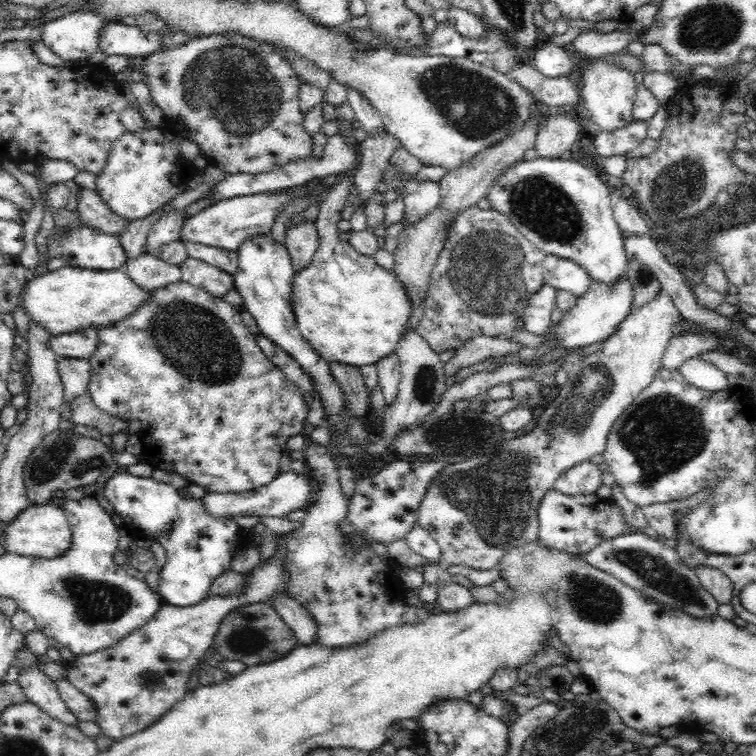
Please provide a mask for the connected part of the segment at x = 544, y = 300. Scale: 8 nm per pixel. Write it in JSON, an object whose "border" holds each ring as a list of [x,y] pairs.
{"border":[[[543,283],[543,286],[529,299],[524,310],[522,326],[532,334],[544,334],[551,326],[551,314],[557,308],[557,294],[554,287]]]}

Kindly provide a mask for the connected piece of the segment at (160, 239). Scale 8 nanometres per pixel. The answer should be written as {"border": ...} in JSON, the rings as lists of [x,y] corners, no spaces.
{"border":[[[171,210],[164,213],[146,234],[143,253],[161,258],[161,248],[180,236],[180,226],[187,216],[184,211]]]}

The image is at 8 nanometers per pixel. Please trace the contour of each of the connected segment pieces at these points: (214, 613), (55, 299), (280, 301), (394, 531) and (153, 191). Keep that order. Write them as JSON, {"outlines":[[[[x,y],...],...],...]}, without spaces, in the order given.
{"outlines":[[[[280,547],[280,550],[276,550],[276,554],[266,564],[253,568],[253,572],[247,576],[248,586],[239,597],[238,595],[209,595],[202,602],[187,607],[163,604],[146,624],[141,625],[127,637],[123,637],[115,645],[96,650],[92,654],[74,656],[72,662],[65,665],[62,679],[66,679],[92,700],[97,708],[97,723],[101,728],[102,737],[111,738],[115,742],[146,730],[149,726],[156,724],[177,702],[184,700],[190,691],[188,689],[190,672],[202,659],[206,648],[212,645],[212,638],[215,637],[223,617],[238,606],[266,603],[276,593],[284,593],[287,580],[286,556],[286,547]]],[[[66,265],[54,271],[40,275],[30,275],[30,280],[19,293],[19,306],[24,309],[30,323],[38,324],[43,330],[56,336],[56,334],[78,333],[84,328],[94,327],[98,330],[106,326],[120,323],[124,318],[131,317],[149,298],[149,292],[136,283],[126,274],[124,269],[109,271],[86,270],[84,267]]],[[[271,232],[260,237],[246,240],[236,250],[236,272],[234,272],[235,290],[242,295],[244,307],[247,309],[248,318],[258,325],[258,330],[274,345],[283,349],[306,374],[313,379],[317,388],[317,394],[328,414],[328,424],[336,428],[338,432],[346,434],[346,444],[354,444],[352,448],[358,448],[360,444],[368,444],[368,430],[360,420],[346,426],[342,414],[346,408],[346,398],[339,383],[332,377],[332,367],[326,363],[311,347],[303,340],[302,335],[296,329],[296,320],[291,306],[292,283],[295,270],[293,269],[292,257],[284,244],[276,242]]],[[[407,461],[392,462],[373,476],[362,476],[356,483],[353,495],[348,499],[348,522],[368,536],[384,545],[404,538],[418,520],[418,509],[432,478],[446,466],[446,462]]],[[[151,126],[143,131],[124,133],[113,142],[108,158],[103,166],[103,171],[96,180],[99,195],[118,216],[130,221],[136,220],[136,218],[146,218],[148,214],[156,212],[158,208],[162,208],[164,204],[170,202],[176,194],[184,192],[188,188],[189,180],[194,178],[198,171],[194,164],[188,162],[180,154],[179,146],[173,140],[167,139],[159,128]]]]}

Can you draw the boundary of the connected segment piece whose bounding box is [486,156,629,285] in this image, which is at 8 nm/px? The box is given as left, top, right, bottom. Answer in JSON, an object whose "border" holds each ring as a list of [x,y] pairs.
{"border":[[[562,158],[523,159],[506,168],[490,182],[486,198],[490,208],[511,219],[512,224],[534,245],[547,255],[568,258],[588,271],[593,281],[612,285],[624,277],[629,267],[624,250],[622,231],[616,222],[611,206],[610,188],[593,169],[580,162]]]}

